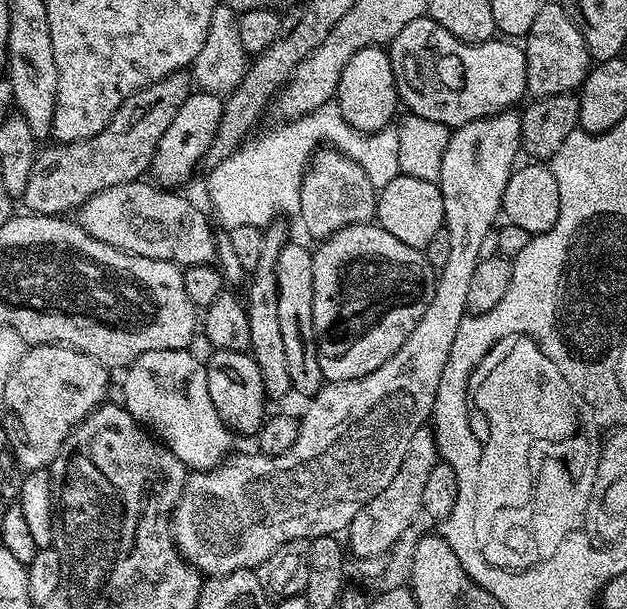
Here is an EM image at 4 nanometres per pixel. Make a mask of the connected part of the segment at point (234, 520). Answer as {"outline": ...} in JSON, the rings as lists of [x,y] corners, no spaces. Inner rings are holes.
{"outline":[[[516,109],[500,110],[497,114],[456,127],[443,153],[439,179],[445,213],[443,232],[451,240],[451,252],[447,255],[447,264],[439,267],[435,296],[431,304],[427,304],[423,320],[415,324],[415,332],[407,336],[403,348],[399,348],[383,368],[367,376],[325,382],[321,391],[308,399],[309,407],[305,414],[300,415],[299,440],[295,440],[283,456],[272,458],[260,452],[234,453],[213,470],[198,470],[186,477],[183,492],[173,509],[171,537],[180,554],[202,575],[253,570],[261,566],[275,548],[287,544],[292,538],[312,540],[324,534],[340,535],[351,524],[359,508],[366,506],[383,492],[383,488],[387,488],[387,484],[391,484],[395,472],[399,472],[399,464],[403,464],[403,456],[407,456],[411,436],[430,421],[435,392],[439,392],[439,376],[443,376],[443,364],[447,364],[459,324],[467,317],[467,292],[471,276],[475,276],[475,268],[481,263],[483,240],[487,232],[495,229],[496,218],[502,213],[504,188],[518,165],[517,154],[521,153],[521,115]]]}

